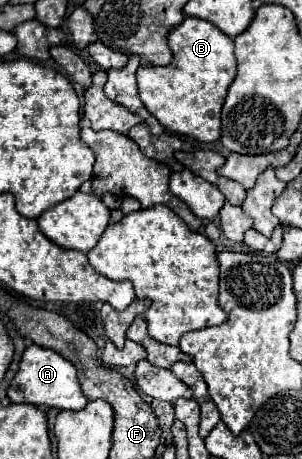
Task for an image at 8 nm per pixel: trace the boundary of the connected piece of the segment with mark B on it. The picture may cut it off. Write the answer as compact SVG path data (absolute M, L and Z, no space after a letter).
M185 18L167 36L173 60L169 66L139 66L137 86L143 106L171 134L215 142L221 134L221 108L227 88L235 78L233 38L201 18Z

